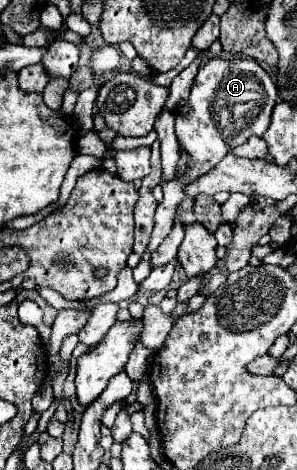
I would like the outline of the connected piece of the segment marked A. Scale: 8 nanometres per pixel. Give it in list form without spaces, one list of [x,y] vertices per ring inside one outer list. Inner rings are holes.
[[[212,58],[206,66],[200,68],[188,102],[176,112],[176,134],[180,150],[190,156],[188,160],[190,168],[186,168],[186,172],[180,178],[168,181],[168,184],[160,182],[164,200],[156,208],[154,232],[148,242],[148,248],[142,254],[140,264],[134,268],[134,280],[138,284],[144,282],[146,276],[152,272],[150,254],[158,250],[162,240],[170,234],[176,208],[186,196],[184,188],[188,186],[188,182],[210,172],[232,148],[244,144],[250,136],[262,136],[266,132],[266,126],[270,124],[274,104],[276,104],[276,86],[272,78],[260,68],[258,62],[250,58],[238,58],[238,60]]]

